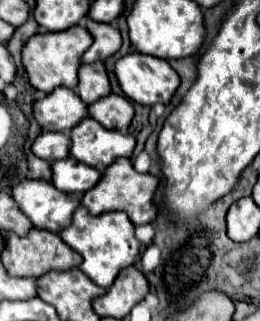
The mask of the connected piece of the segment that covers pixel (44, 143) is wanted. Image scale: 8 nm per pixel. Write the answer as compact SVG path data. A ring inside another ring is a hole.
M41 133L31 149L37 157L55 163L69 157L69 133Z

